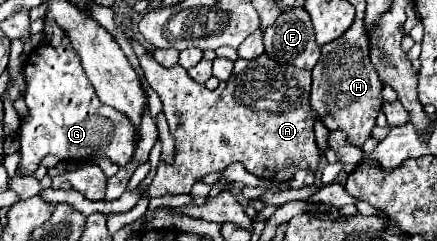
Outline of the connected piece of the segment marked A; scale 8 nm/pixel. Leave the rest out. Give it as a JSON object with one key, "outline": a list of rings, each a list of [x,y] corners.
{"outline":[[[125,16],[125,20],[121,22],[121,30],[129,40],[129,44],[133,46],[149,86],[159,94],[163,102],[163,112],[167,116],[169,130],[175,140],[173,162],[167,164],[165,160],[161,160],[153,182],[145,190],[139,188],[131,192],[125,190],[123,196],[113,202],[87,200],[75,188],[71,190],[45,188],[39,192],[45,200],[53,204],[69,202],[75,210],[79,210],[85,216],[93,212],[109,214],[131,210],[143,196],[155,198],[165,194],[189,194],[191,186],[199,178],[211,172],[219,172],[231,162],[241,162],[255,176],[275,182],[291,180],[297,168],[309,168],[313,172],[317,170],[319,150],[315,150],[317,144],[313,144],[315,142],[313,118],[317,114],[309,106],[309,90],[311,90],[309,70],[279,64],[271,60],[267,54],[261,54],[251,62],[239,58],[235,62],[231,78],[227,82],[219,82],[217,90],[209,90],[205,85],[197,84],[179,64],[169,68],[157,64],[153,52],[135,38],[129,16]]]}

